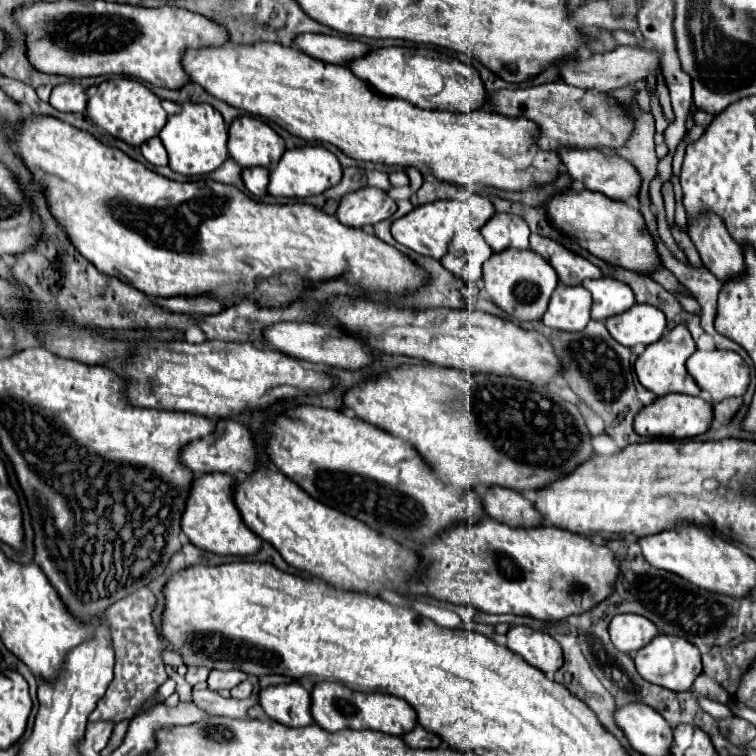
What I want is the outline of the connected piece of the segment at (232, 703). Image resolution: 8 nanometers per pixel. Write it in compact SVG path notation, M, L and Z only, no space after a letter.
M192 690L192 702L210 716L246 718L246 710L254 706L258 698L250 696L248 700L236 700L236 698L222 698L218 692L212 690Z

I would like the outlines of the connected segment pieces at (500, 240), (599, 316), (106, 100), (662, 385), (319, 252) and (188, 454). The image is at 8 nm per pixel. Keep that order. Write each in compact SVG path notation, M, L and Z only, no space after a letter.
M494 214L480 232L494 252L502 252L506 248L528 248L528 224L516 214Z
M598 278L584 280L584 288L592 294L592 320L606 320L624 310L628 310L636 300L632 288L616 278Z
M114 78L102 82L96 94L88 98L88 118L96 126L110 132L114 138L120 138L130 146L140 146L148 138L158 136L158 132L166 124L166 112L160 106L160 98L132 78Z
M678 324L676 328L668 330L660 342L654 342L652 346L648 346L636 360L634 364L634 370L636 370L636 376L640 380L640 384L654 392L656 396L666 396L666 394L672 394L672 392L680 392L680 394L688 394L688 396L700 396L700 388L696 386L694 378L688 374L686 370L686 360L694 354L696 350L696 344L690 336L690 330L686 324Z
M30 114L22 122L16 122L10 146L30 170L34 184L42 188L50 214L64 228L76 250L100 272L116 276L148 296L214 294L218 300L252 298L264 306L284 306L300 298L304 286L344 274L364 290L394 294L414 292L426 278L424 270L396 248L366 234L362 228L340 224L334 216L310 204L262 204L234 186L212 182L210 188L204 180L168 180L132 160L122 150L106 146L92 134L46 114Z
M218 420L212 434L192 440L180 450L180 462L194 474L204 474L204 472L248 474L256 466L256 450L254 450L252 434L236 420L228 420L228 422Z

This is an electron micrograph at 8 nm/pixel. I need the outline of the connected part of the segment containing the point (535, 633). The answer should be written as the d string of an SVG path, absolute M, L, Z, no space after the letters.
M528 626L510 628L506 634L506 648L520 654L526 662L542 670L548 678L552 678L564 662L560 644L552 636Z

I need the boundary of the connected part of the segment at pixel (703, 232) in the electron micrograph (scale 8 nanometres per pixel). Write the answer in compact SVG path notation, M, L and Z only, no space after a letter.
M704 214L688 222L688 236L694 242L704 266L720 280L728 282L746 272L744 252L732 242L728 230L716 214Z

